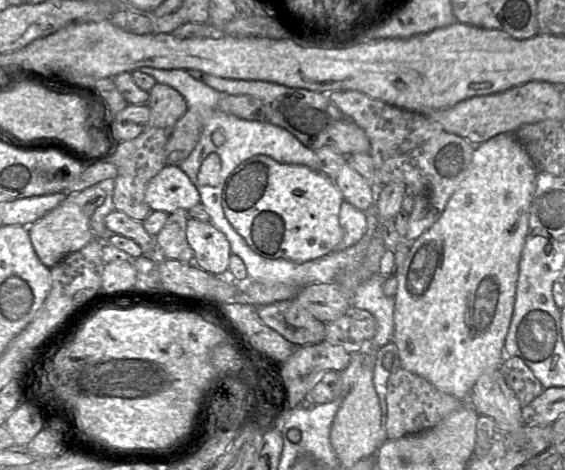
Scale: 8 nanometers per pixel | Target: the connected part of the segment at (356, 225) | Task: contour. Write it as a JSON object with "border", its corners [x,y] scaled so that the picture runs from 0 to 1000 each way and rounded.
{"border":[[[611,426],[604,436],[600,470],[607,487],[607,509],[591,536],[607,534],[628,521],[651,489],[648,453]]]}

